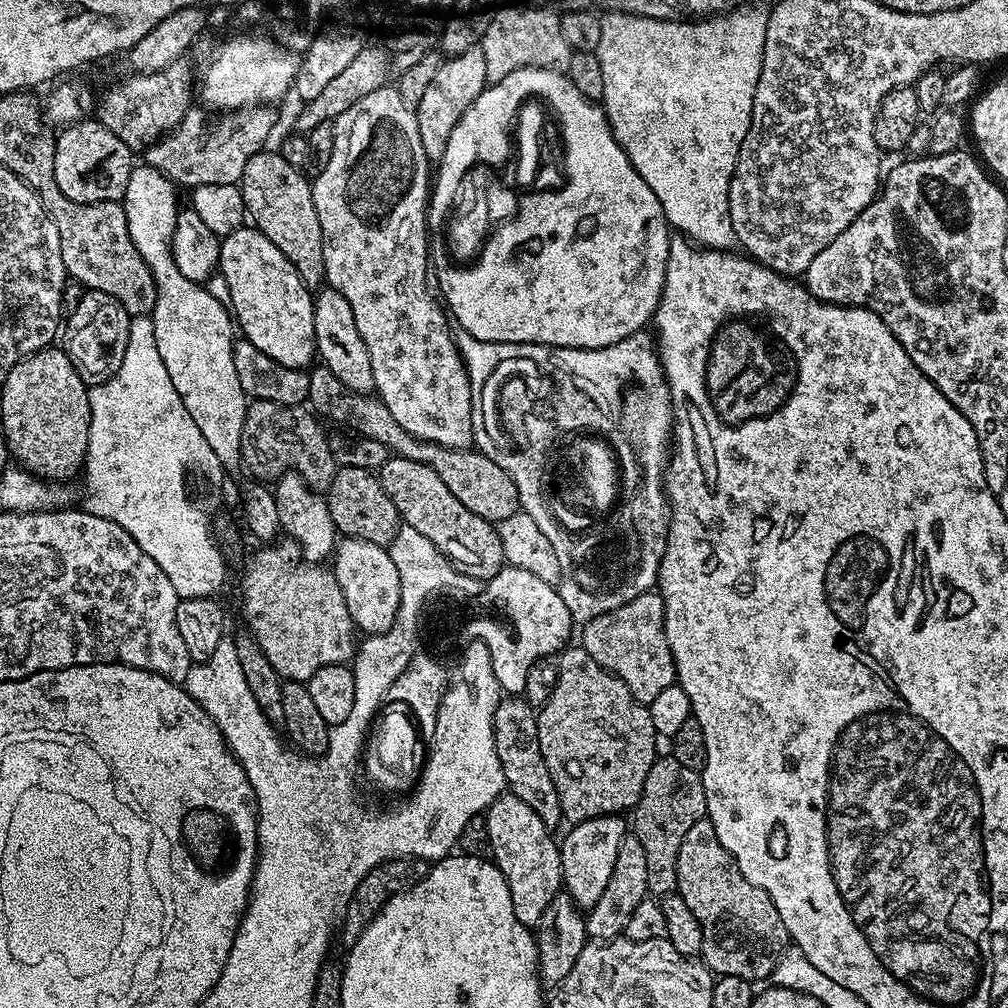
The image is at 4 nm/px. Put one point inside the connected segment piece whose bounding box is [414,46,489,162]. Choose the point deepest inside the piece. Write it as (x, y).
(451, 90)

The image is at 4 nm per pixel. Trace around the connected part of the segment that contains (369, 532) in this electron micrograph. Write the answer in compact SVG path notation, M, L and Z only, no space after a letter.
M337 467L334 482L330 482L326 493L330 518L334 518L334 526L341 537L353 536L366 542L391 544L394 534L398 534L401 518L394 502L390 502L390 494L382 490L382 482L375 471L366 468Z

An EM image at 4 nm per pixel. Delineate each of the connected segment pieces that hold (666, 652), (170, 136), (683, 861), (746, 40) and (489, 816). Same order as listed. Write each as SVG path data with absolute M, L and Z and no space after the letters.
M653 590L638 594L638 598L631 599L618 609L604 612L592 620L587 620L582 625L581 632L584 633L581 634L579 643L586 650L586 654L590 654L590 658L594 658L594 662L598 662L598 666L602 666L608 672L613 672L619 680L626 682L630 694L634 694L638 703L646 706L650 702L654 702L654 698L658 698L661 690L666 690L666 686L677 683L676 663L670 646L666 642L664 603L659 591Z
M268 106L237 108L216 118L220 120L203 120L196 110L189 111L180 125L147 145L143 163L160 171L176 186L185 184L188 190L211 184L239 185L246 162L254 154L265 151L267 144L264 143L272 136L272 127L276 124L272 111Z
M705 818L694 822L690 830L686 830L686 838L682 838L682 846L678 850L678 882L676 883L676 892L690 906L694 918L702 926L704 935L704 949L702 960L709 972L717 977L733 976L743 980L759 982L767 981L771 977L774 966L780 960L784 949L789 947L788 931L778 918L778 910L774 902L758 886L754 886L738 870L731 854L718 842L718 834L714 834L712 821Z
M756 8L729 10L719 16L709 16L707 20L689 22L686 20L659 20L645 16L631 16L625 12L610 12L601 19L602 38L598 41L595 54L598 66L602 66L602 107L608 116L614 138L630 158L634 170L642 174L642 182L654 190L654 198L662 202L662 214L669 225L679 235L688 237L693 244L705 248L732 250L737 247L736 235L730 226L730 178L736 169L742 142L750 130L754 90L758 86L758 74L762 74L762 54L766 46L766 26L768 17Z
M511 794L498 797L483 813L484 828L488 831L490 853L500 873L506 878L506 886L510 890L510 902L514 902L514 914L518 922L522 922L529 930L546 914L546 906L562 888L562 862L557 837L522 802L522 798Z

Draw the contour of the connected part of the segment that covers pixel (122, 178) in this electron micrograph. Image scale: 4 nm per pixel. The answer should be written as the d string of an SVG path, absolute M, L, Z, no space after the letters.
M85 118L76 124L69 124L61 132L64 133L56 136L56 149L54 150L54 182L58 182L58 190L62 190L66 198L83 204L107 200L122 201L134 167L133 149L128 148L126 142L122 142L122 138L106 130L106 126L102 126L95 118Z

